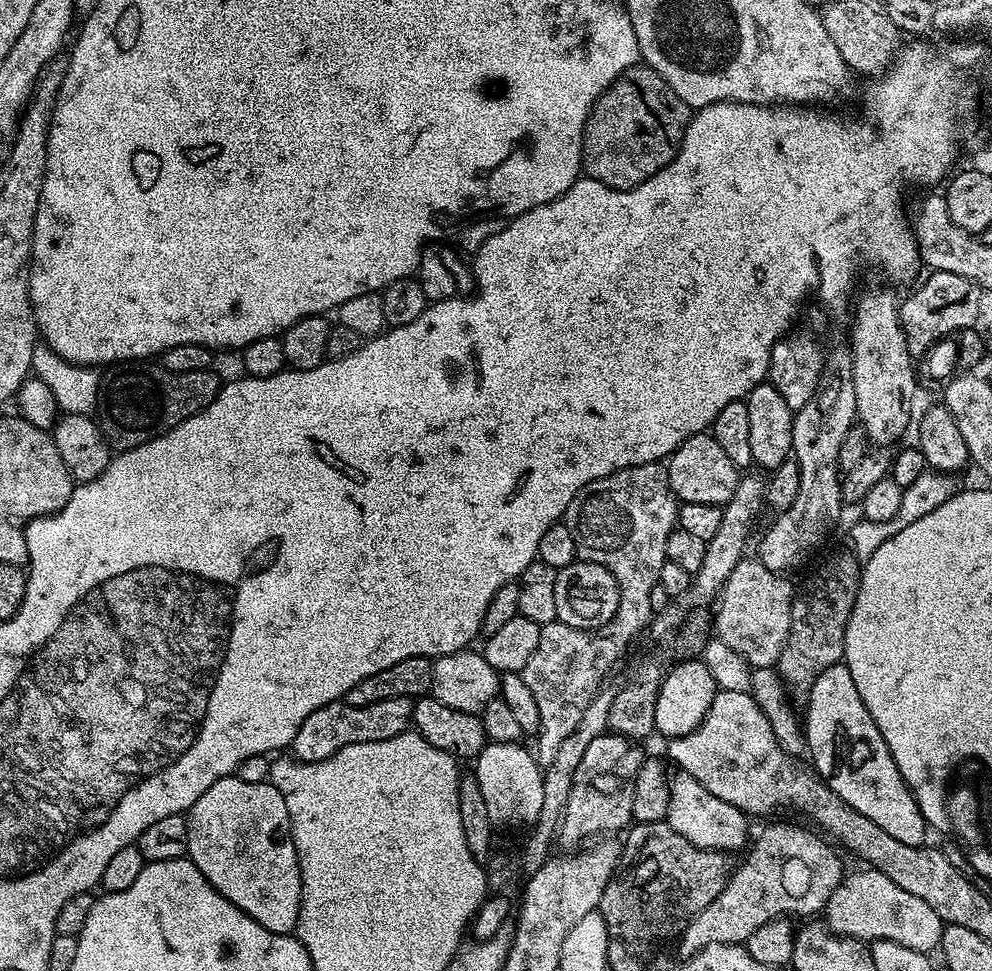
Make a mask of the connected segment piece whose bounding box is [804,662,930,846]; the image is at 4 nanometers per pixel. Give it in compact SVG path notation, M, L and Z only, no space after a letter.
M844 663L826 666L818 678L814 678L814 686L808 691L806 697L808 713L804 716L804 732L808 735L808 748L812 751L811 767L824 783L846 802L858 814L866 814L874 826L882 826L886 834L898 838L905 846L921 846L930 835L922 818L922 810L918 810L918 802L914 794L906 786L902 774L898 774L898 766L892 757L892 751L886 746L878 726L874 726L874 718L870 718L870 710L862 702L854 678L850 678L850 670Z

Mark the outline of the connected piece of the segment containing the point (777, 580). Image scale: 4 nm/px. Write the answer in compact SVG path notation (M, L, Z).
M745 558L730 570L730 578L726 578L724 587L718 593L716 620L714 616L714 632L730 650L738 650L742 658L748 661L752 668L771 668L777 663L782 654L782 646L790 630L792 617L792 602L794 599L794 584L788 581L787 575L772 572L758 558Z

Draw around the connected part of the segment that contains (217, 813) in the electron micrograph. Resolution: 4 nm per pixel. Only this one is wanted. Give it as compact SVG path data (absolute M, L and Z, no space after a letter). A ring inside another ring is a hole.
M235 774L223 776L194 802L186 819L187 859L202 870L206 882L266 930L295 933L302 878L286 798L280 791L270 782L242 782Z

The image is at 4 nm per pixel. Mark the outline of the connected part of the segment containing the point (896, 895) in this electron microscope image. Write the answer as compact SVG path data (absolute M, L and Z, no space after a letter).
M864 866L861 869L861 872L849 871L834 894L830 894L826 923L831 932L838 936L853 936L855 940L865 942L902 942L902 946L910 946L910 950L935 953L940 947L945 925L938 914L934 914L934 910L930 910L922 898L914 898L914 894L902 890L898 882L890 882L890 878L886 878L886 874L877 868Z

